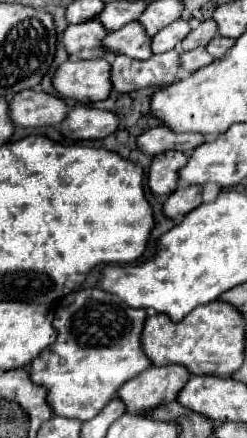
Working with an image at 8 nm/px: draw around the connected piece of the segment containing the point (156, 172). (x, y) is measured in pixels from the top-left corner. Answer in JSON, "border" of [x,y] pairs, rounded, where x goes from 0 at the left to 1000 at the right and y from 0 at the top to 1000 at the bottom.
{"border":[[[713,342],[623,356],[599,393],[607,438],[623,447],[688,447],[721,429],[721,384],[737,384],[753,370],[753,352]]]}

